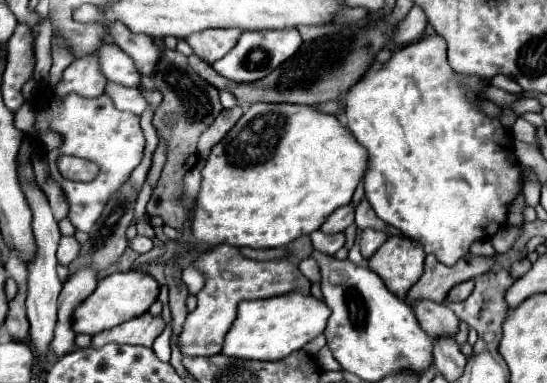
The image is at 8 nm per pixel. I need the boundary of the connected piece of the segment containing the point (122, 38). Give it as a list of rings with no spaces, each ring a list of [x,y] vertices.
[[[114,23],[110,27],[110,35],[114,37],[114,43],[134,59],[140,75],[154,75],[154,63],[158,63],[158,55],[162,55],[162,51],[148,35],[134,35],[122,23]]]

